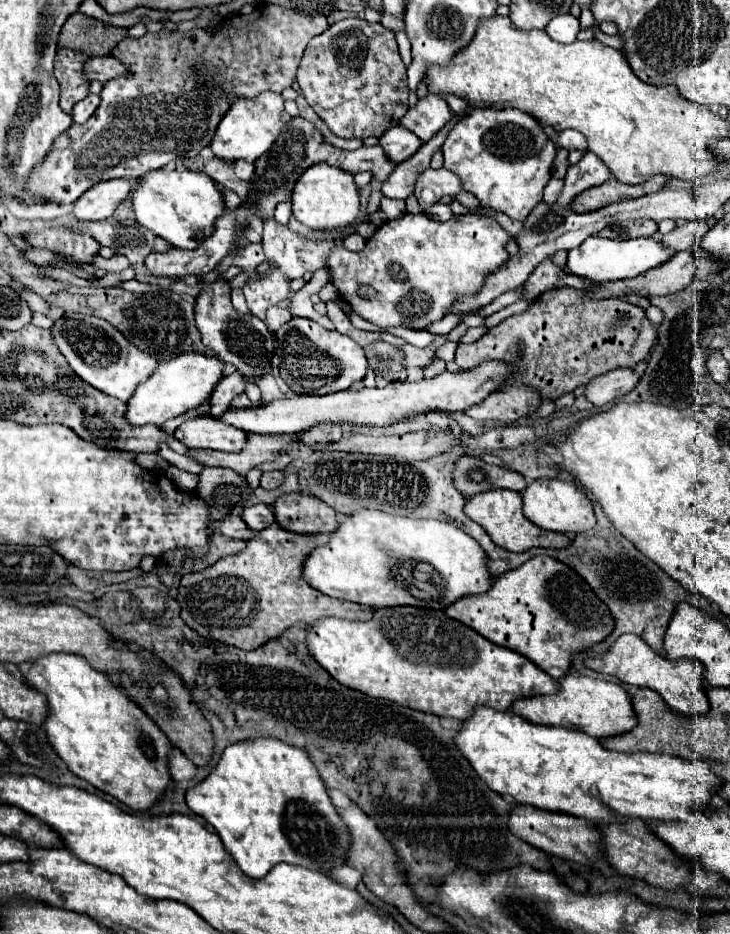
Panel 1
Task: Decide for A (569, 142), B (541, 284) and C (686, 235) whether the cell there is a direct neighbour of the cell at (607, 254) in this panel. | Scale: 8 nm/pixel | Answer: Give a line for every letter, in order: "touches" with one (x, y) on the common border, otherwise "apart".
A: apart
B: touches (586, 277)
C: touches (667, 245)

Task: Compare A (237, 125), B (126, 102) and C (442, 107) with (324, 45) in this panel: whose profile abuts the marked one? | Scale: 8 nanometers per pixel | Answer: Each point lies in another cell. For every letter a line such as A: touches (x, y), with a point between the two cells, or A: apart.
A: apart
B: touches (305, 49)
C: touches (402, 116)

